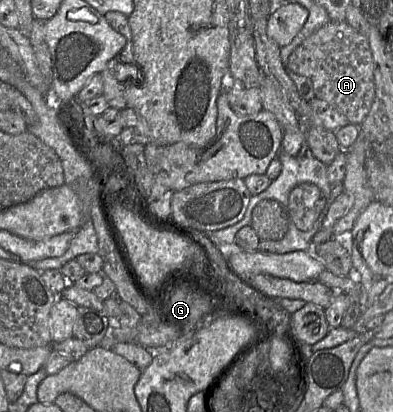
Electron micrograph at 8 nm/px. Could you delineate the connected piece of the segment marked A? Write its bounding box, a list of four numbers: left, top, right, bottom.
[288,21,375,126]

